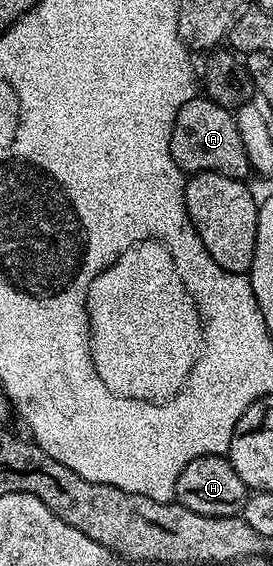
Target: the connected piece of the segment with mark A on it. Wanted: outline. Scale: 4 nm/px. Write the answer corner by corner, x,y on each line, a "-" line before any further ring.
203,94
192,95
191,99
184,100
181,110
175,113
171,127
171,153
173,162
177,162
185,174
216,172
234,180
246,181
247,175
251,176
253,172
233,112

